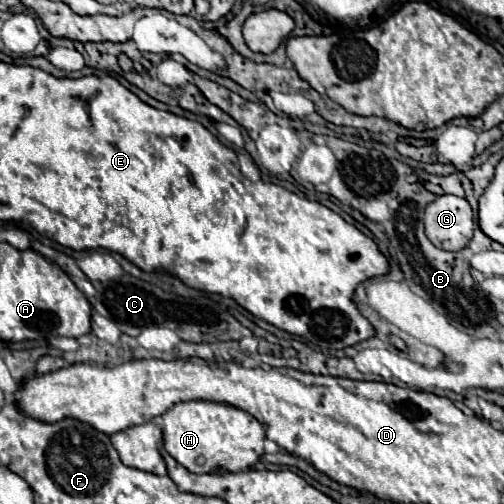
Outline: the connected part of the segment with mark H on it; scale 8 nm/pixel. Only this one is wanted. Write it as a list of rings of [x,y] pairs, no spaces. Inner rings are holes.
[[[183,401],[163,413],[163,437],[165,437],[165,451],[191,473],[209,473],[215,469],[245,471],[253,467],[263,455],[265,429],[255,417],[233,405],[215,401]]]

